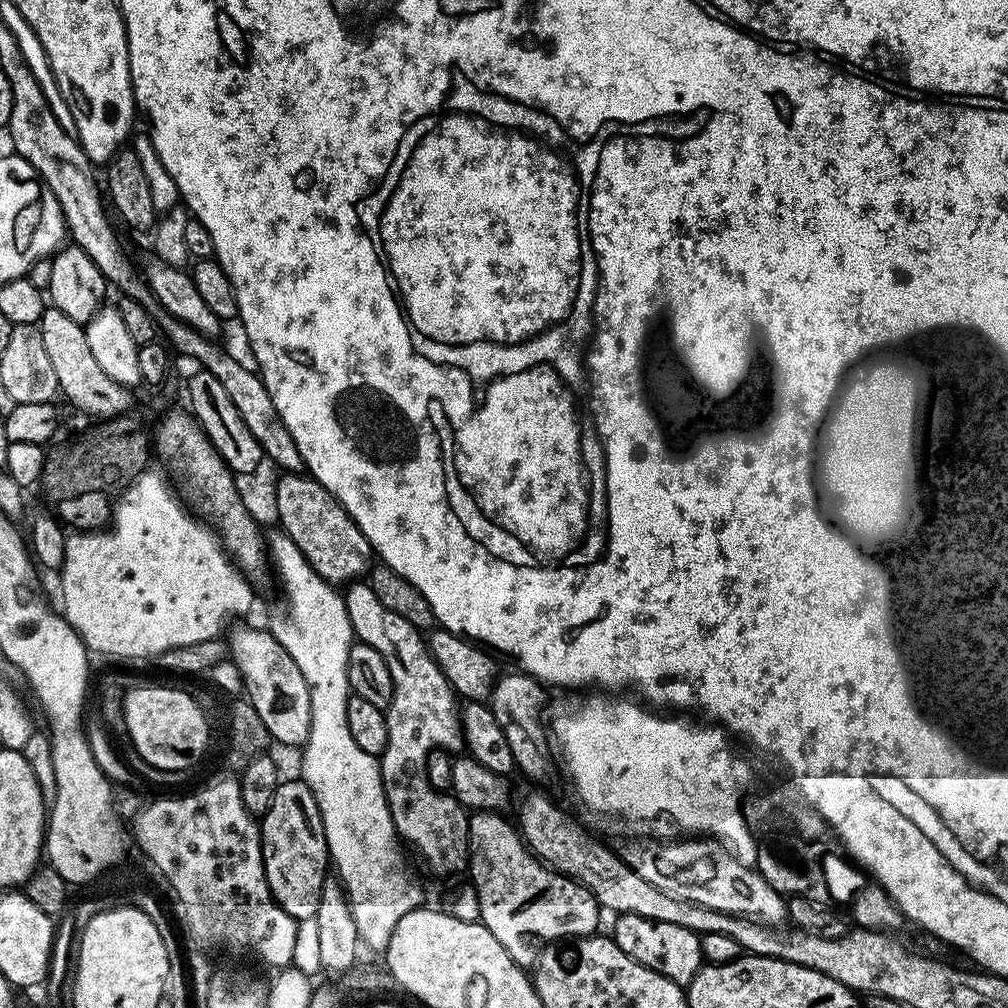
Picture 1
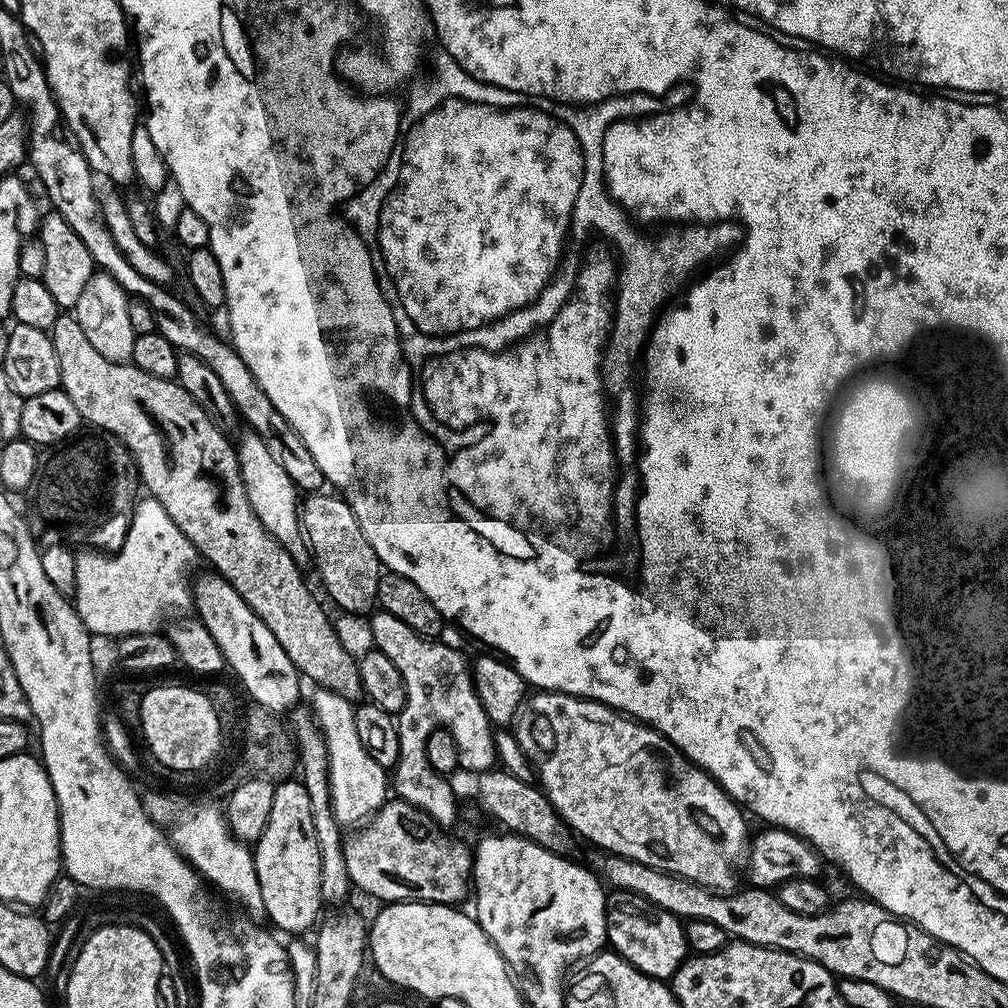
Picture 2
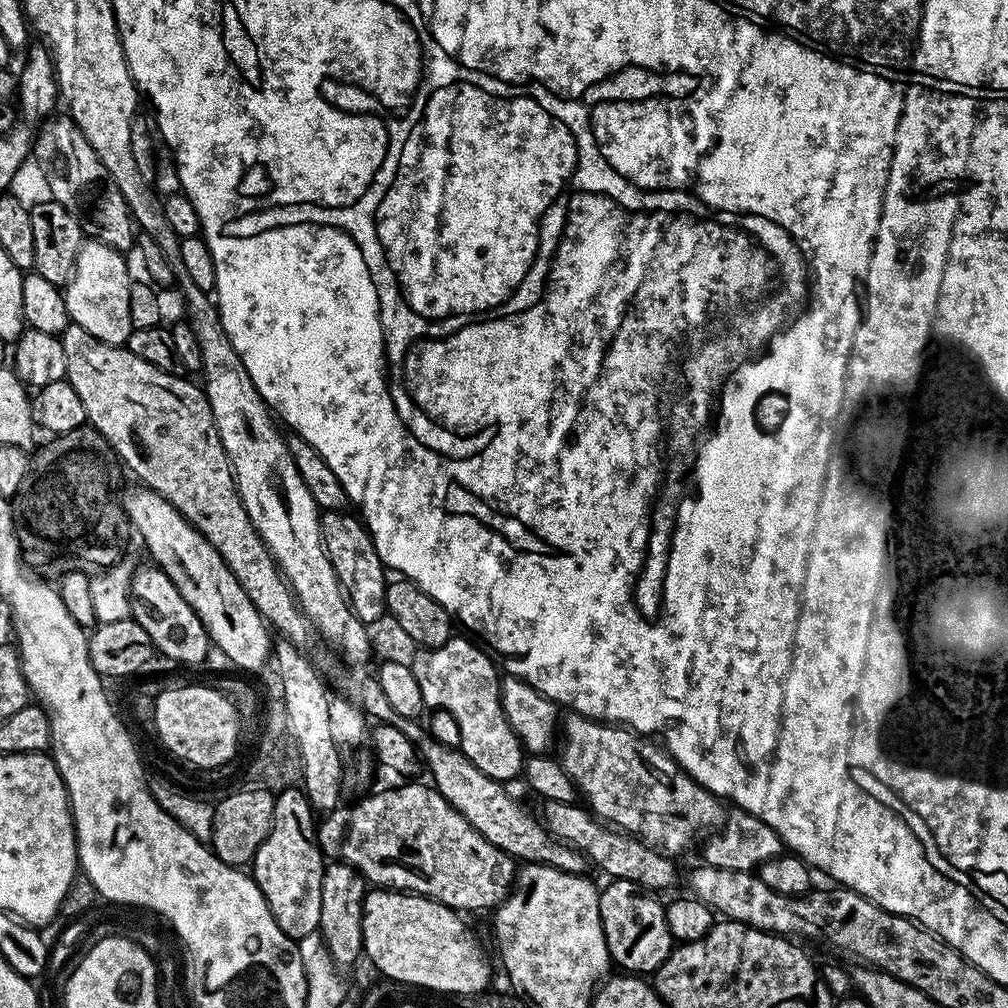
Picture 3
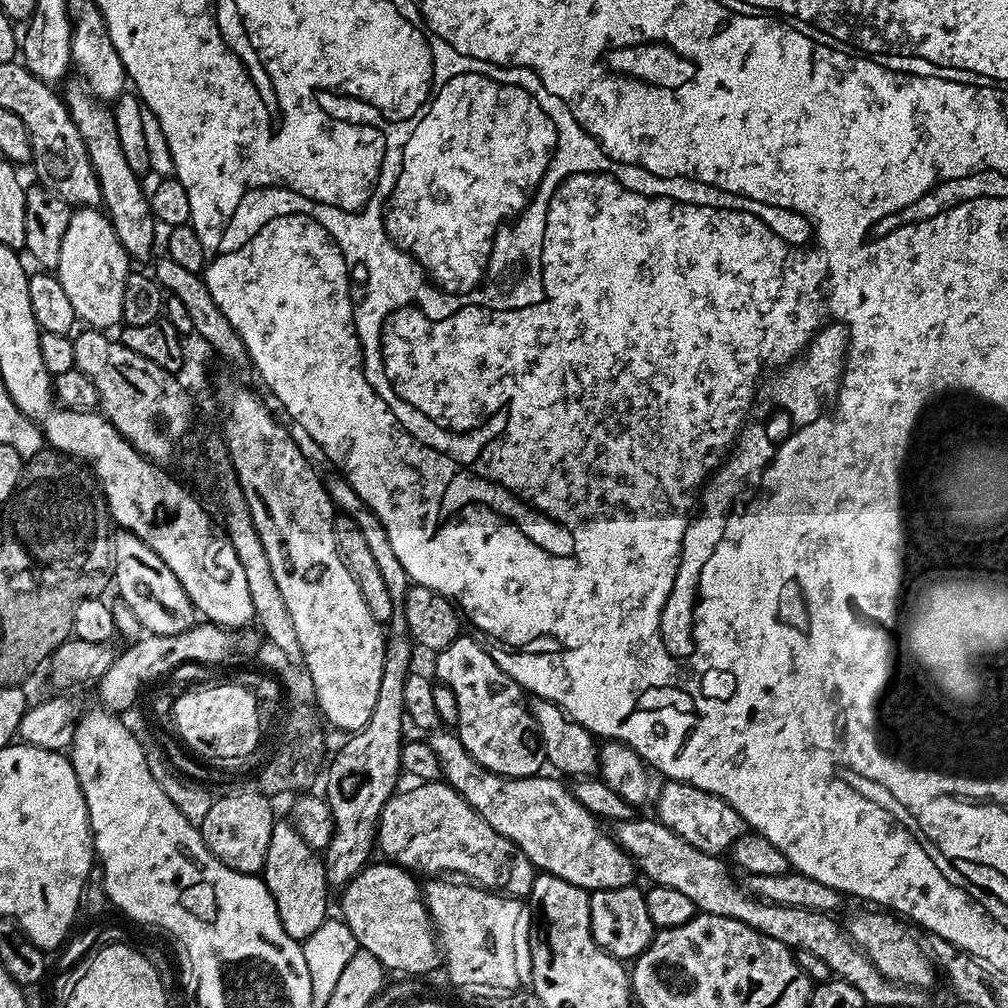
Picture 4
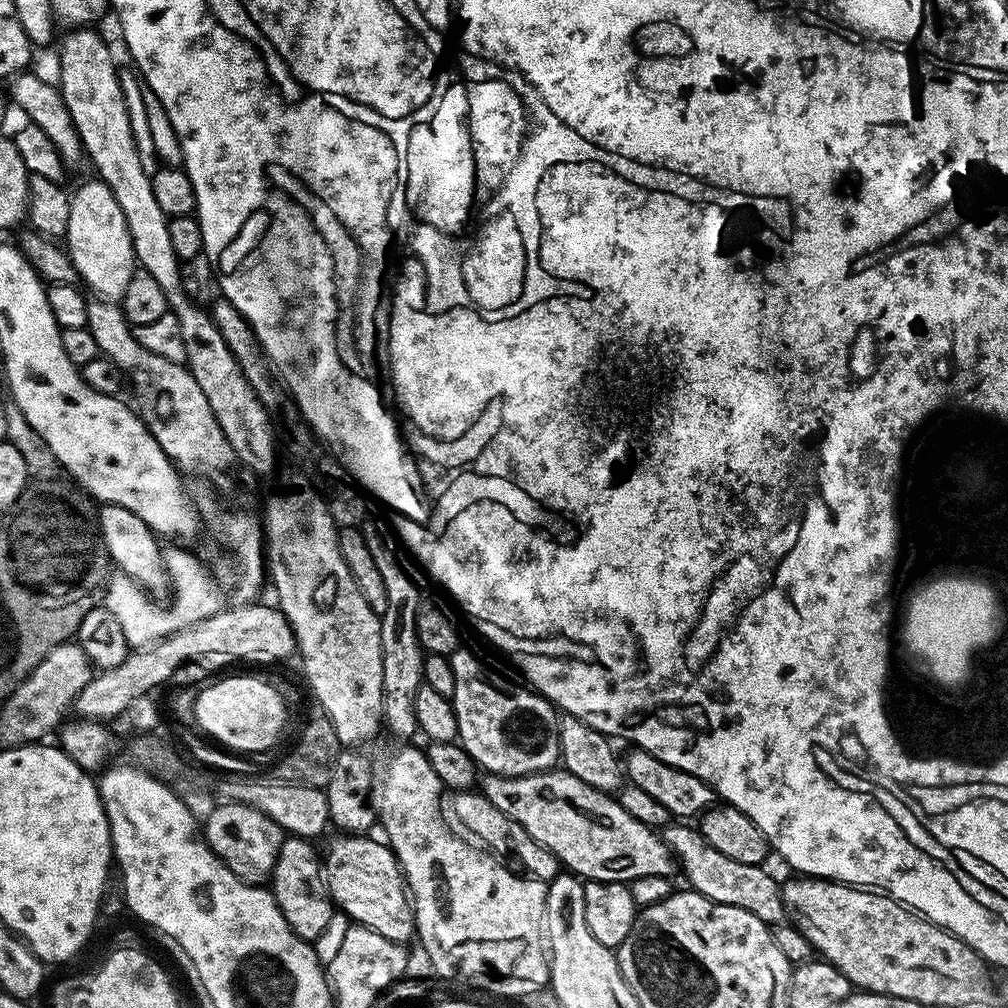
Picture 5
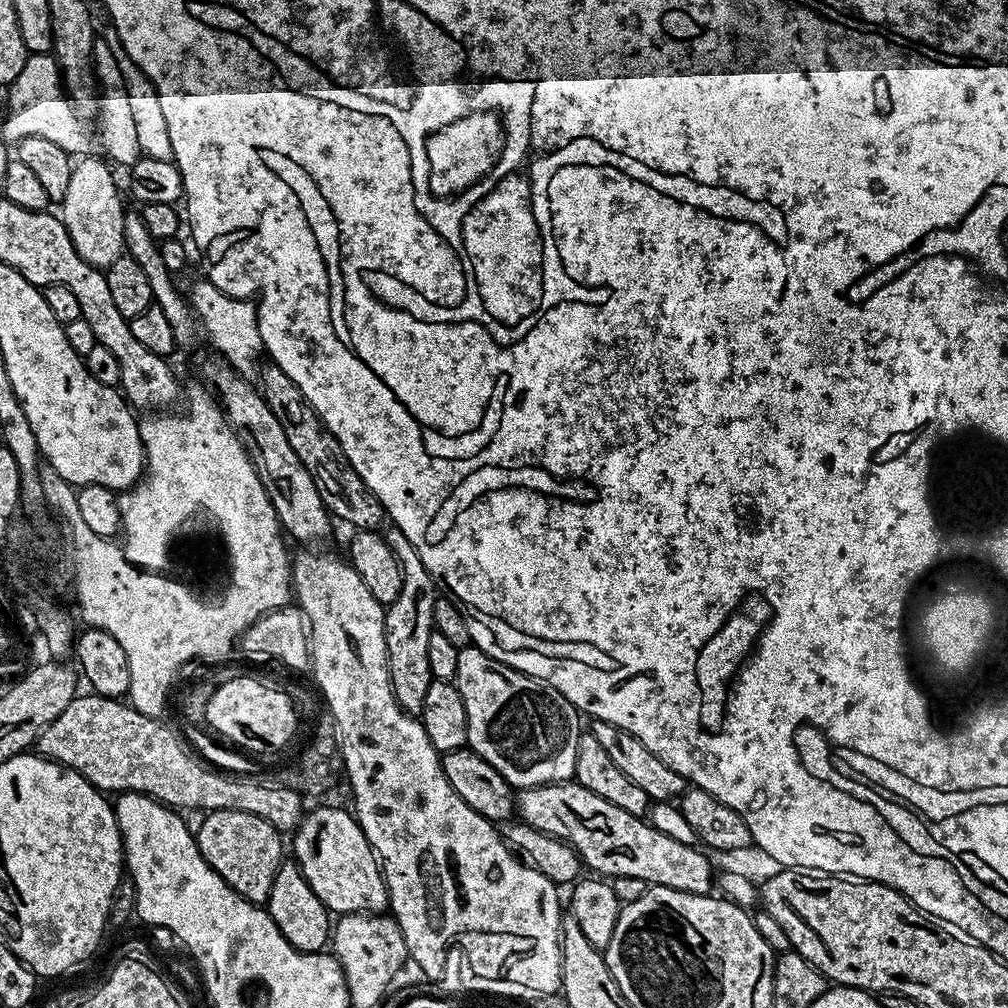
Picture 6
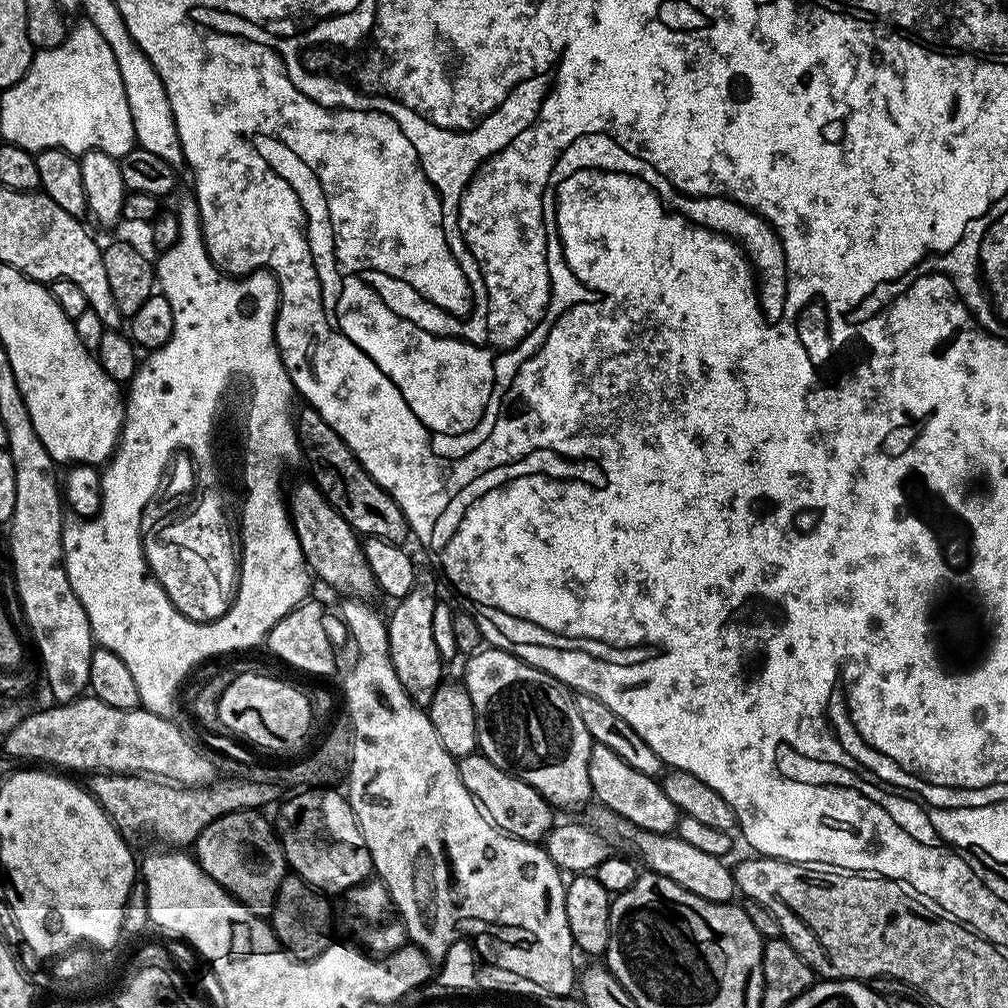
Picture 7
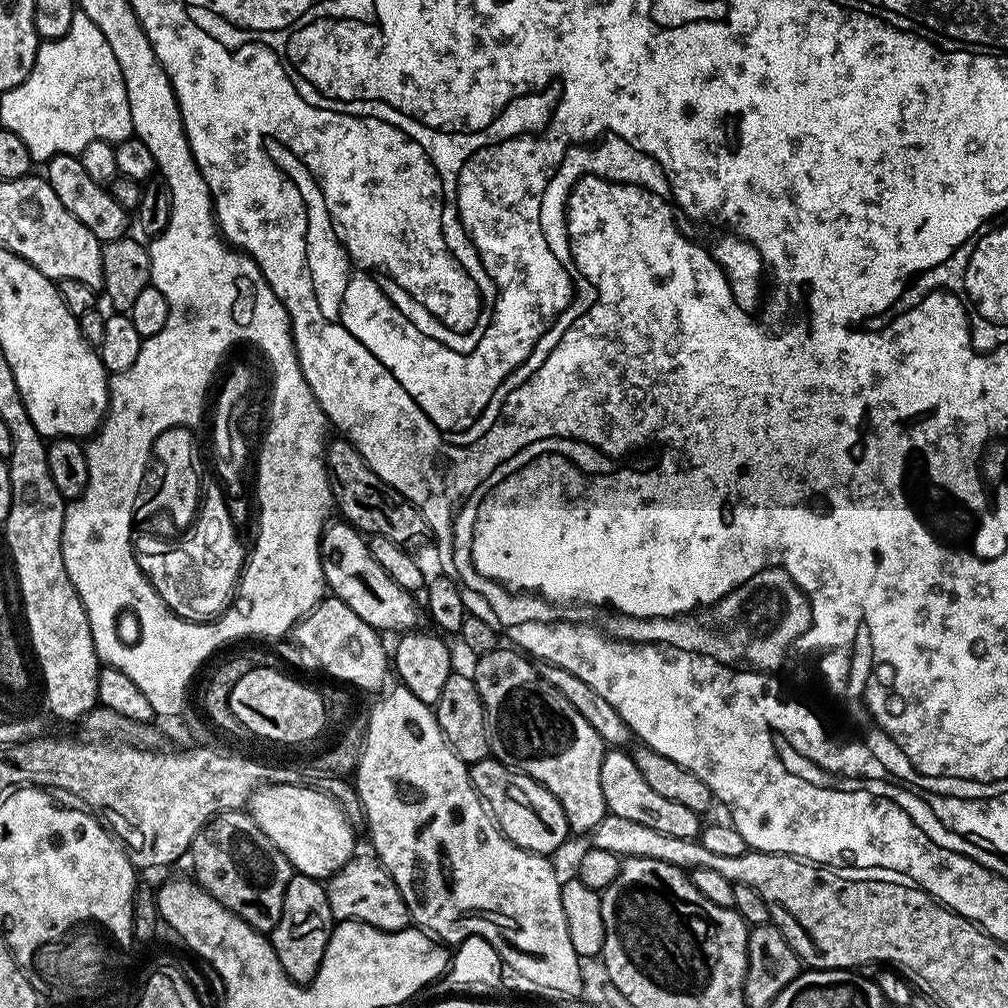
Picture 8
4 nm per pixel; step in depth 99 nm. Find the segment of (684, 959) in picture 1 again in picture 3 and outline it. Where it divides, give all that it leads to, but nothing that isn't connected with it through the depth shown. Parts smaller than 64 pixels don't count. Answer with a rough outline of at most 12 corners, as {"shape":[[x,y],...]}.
{"shape":[[629,880],[599,889],[613,965],[652,974],[674,941],[659,895]]}

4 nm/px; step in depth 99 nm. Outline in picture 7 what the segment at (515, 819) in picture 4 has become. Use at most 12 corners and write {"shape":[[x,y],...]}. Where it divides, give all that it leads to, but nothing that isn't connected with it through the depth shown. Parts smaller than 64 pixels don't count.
{"shape":[[604,812],[599,827],[629,840],[651,871],[715,904],[737,895],[721,857],[675,834],[643,832]]}

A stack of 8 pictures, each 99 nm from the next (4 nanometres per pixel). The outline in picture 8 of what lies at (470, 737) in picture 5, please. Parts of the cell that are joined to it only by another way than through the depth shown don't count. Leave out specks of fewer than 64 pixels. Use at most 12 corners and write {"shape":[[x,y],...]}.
{"shape":[[498,646],[470,672],[491,755],[558,798],[573,833],[609,815],[605,742]]}

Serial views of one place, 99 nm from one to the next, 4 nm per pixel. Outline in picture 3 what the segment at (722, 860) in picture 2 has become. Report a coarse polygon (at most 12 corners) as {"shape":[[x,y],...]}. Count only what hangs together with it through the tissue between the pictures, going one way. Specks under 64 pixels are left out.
{"shape":[[569,711],[558,759],[596,819],[673,858],[721,801],[655,739]]}

